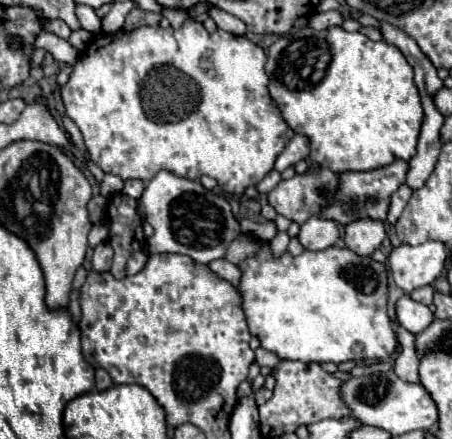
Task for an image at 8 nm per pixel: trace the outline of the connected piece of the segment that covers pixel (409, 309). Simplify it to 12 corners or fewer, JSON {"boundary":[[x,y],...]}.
{"boundary":[[403,295],[397,301],[397,321],[417,335],[433,321],[427,305]]}

